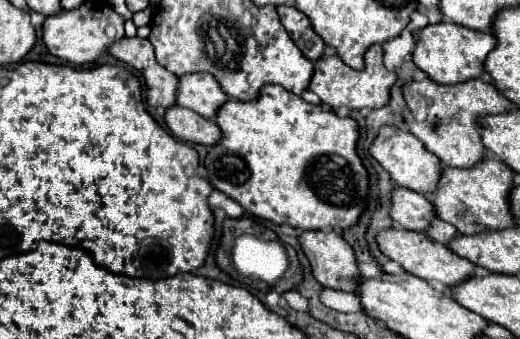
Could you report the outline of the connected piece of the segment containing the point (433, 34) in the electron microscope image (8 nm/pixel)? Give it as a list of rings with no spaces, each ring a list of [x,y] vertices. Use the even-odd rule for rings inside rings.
[[[451,22],[429,24],[421,28],[415,36],[417,36],[417,44],[411,54],[413,62],[419,70],[423,70],[437,84],[455,84],[455,82],[477,78],[479,74],[483,74],[485,56],[495,46],[495,40],[491,38],[491,34],[463,28]]]

